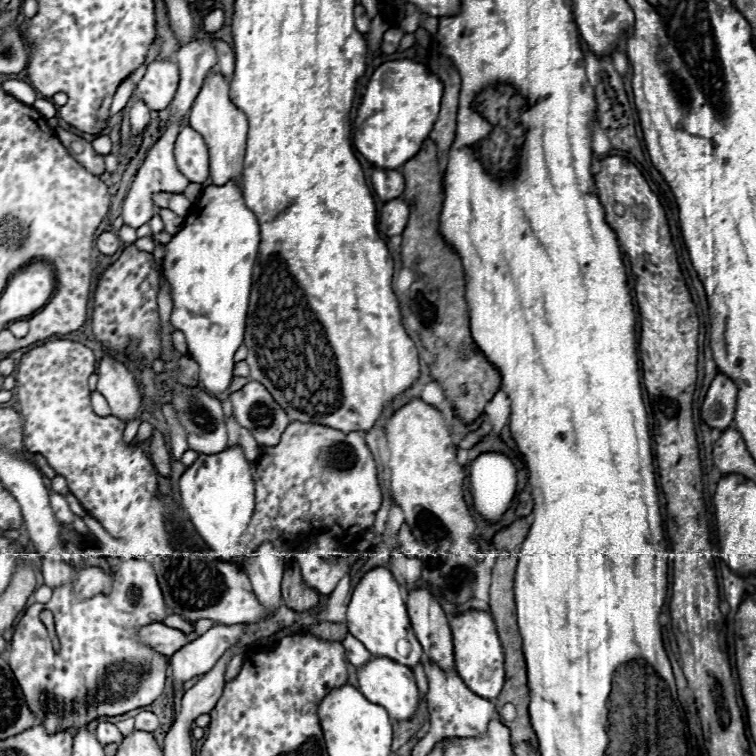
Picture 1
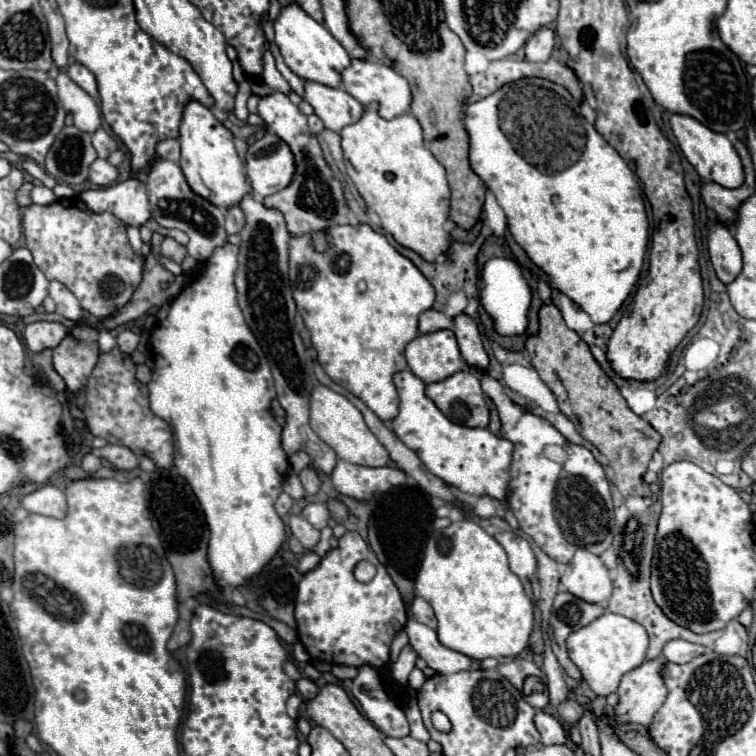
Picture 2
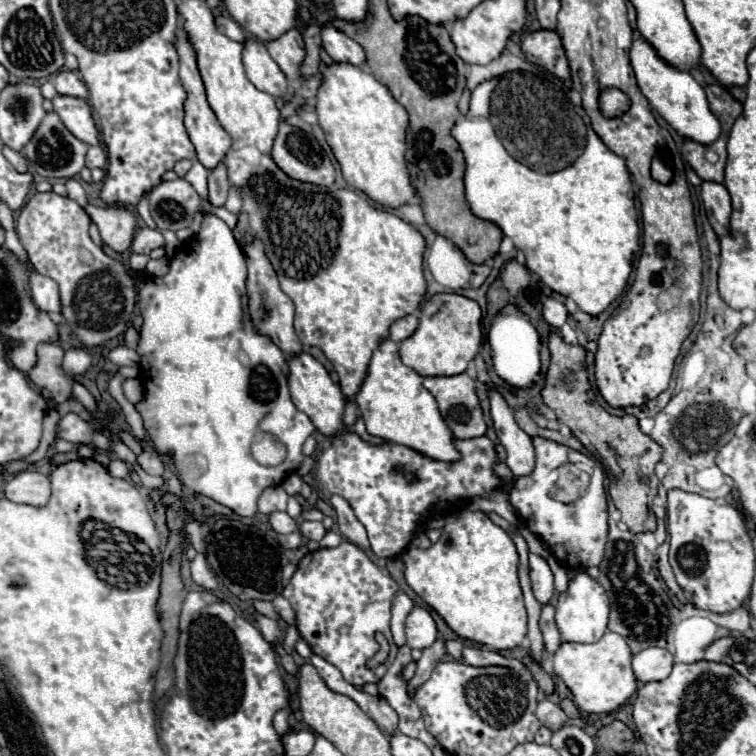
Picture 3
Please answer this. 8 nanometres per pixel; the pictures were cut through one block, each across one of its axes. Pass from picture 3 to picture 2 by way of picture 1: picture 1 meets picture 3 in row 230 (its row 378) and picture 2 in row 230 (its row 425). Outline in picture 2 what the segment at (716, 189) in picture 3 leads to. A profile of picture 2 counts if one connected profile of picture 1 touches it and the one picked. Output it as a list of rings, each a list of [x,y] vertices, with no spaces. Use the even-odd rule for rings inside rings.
[[[720,220],[708,222],[708,250],[718,278],[724,284],[732,282],[740,274],[742,254],[732,230]]]

